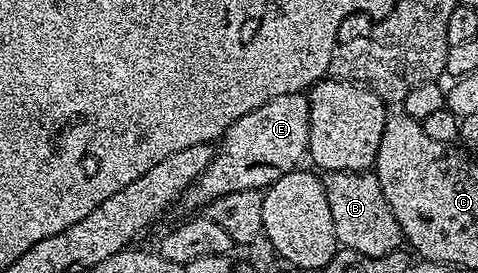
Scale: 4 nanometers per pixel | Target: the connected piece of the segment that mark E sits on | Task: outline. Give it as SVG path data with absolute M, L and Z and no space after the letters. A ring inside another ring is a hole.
M305 92L276 95L276 99L268 99L256 111L248 111L248 115L240 115L232 127L222 134L214 149L214 157L207 161L201 173L186 187L184 202L190 211L198 211L211 205L220 195L232 195L232 191L248 191L249 189L265 190L273 186L286 173L295 172L298 165L307 156L310 147L310 99Z

